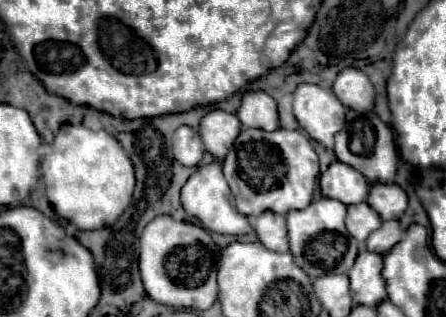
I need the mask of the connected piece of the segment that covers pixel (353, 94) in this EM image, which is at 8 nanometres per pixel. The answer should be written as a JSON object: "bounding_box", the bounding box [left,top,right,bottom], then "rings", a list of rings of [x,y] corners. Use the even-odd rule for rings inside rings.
{"bounding_box":[332,70,374,112],"rings":[[[342,70],[332,90],[350,110],[368,112],[374,108],[374,86],[362,70]]]}

